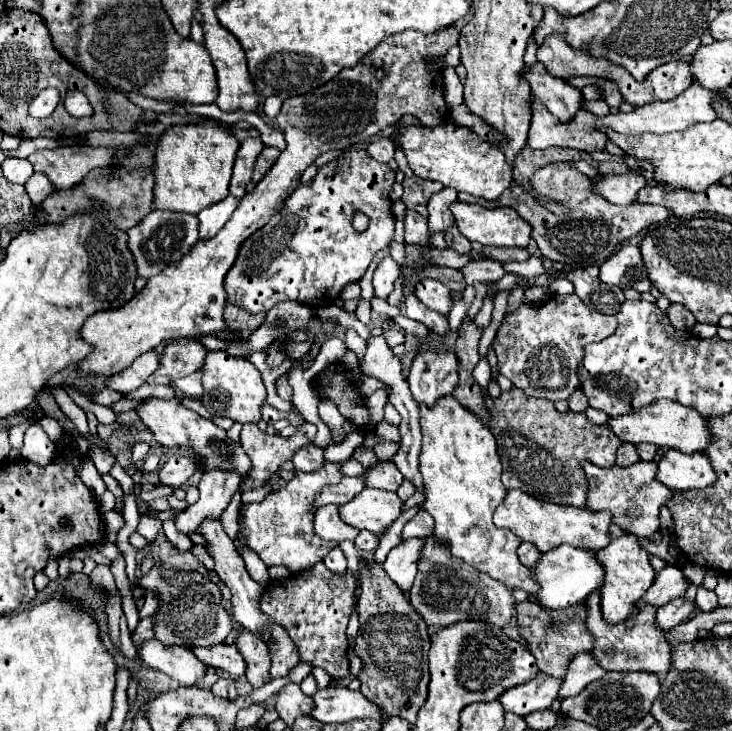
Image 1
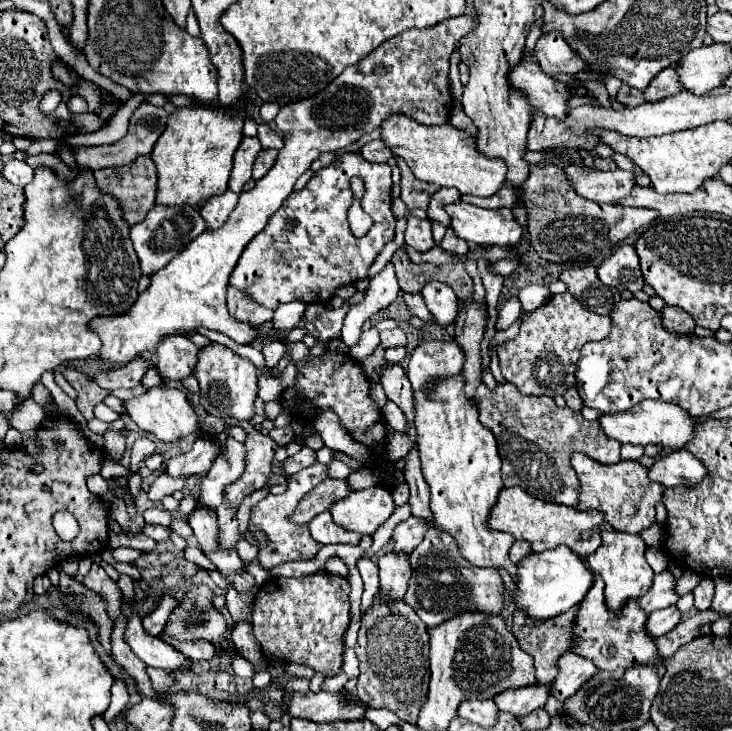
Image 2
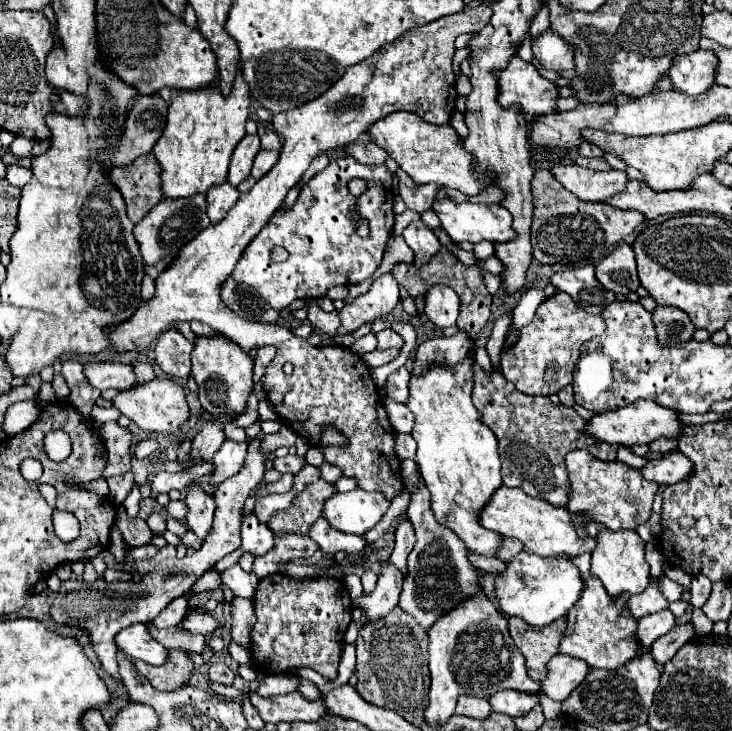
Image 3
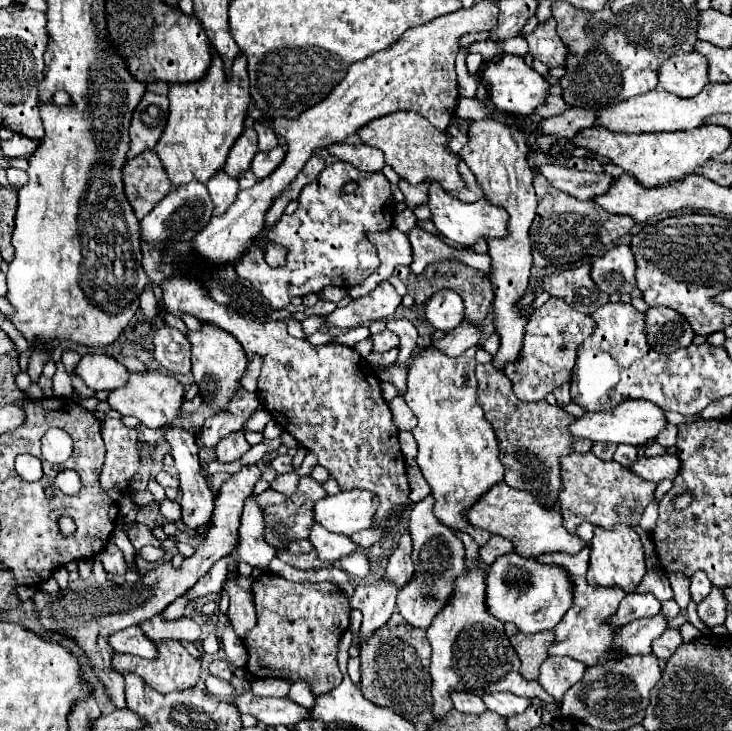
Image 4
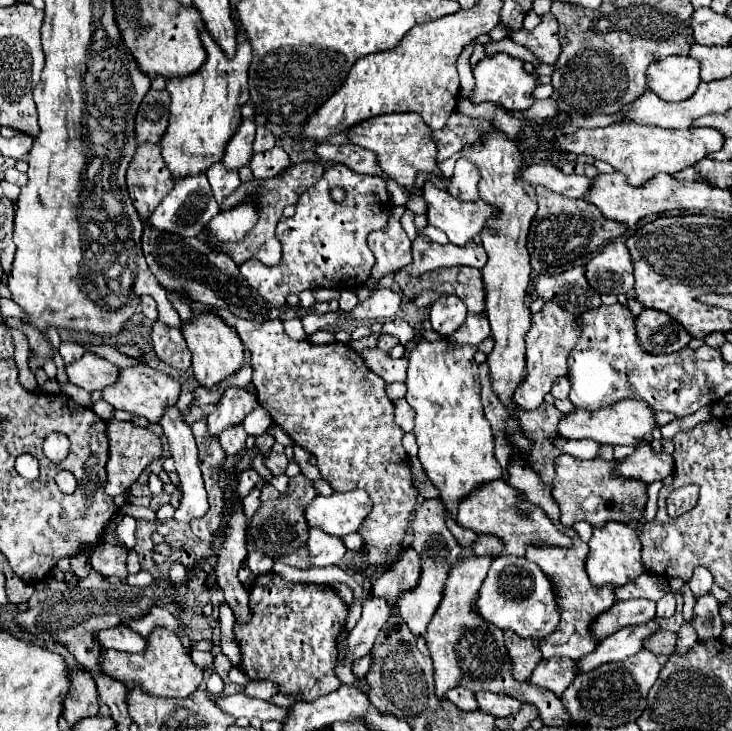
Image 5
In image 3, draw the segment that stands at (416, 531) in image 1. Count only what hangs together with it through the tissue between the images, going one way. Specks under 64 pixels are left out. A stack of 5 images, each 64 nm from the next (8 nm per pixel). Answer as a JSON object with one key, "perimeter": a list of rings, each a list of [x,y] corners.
{"perimeter":[[[406,520],[406,522],[400,522],[400,526],[396,528],[396,544],[394,544],[394,550],[390,554],[390,564],[394,568],[398,568],[400,572],[406,574],[406,558],[410,554],[410,550],[414,548],[414,530],[412,530],[412,524]]]}

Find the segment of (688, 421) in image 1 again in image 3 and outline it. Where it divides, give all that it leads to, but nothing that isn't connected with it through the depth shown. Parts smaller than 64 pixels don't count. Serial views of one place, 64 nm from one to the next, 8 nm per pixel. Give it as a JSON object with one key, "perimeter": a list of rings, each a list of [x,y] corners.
{"perimeter":[[[640,400],[640,402],[632,402],[616,412],[608,412],[608,414],[594,414],[586,426],[584,432],[592,434],[594,438],[608,442],[608,444],[620,444],[620,446],[634,446],[634,444],[650,444],[660,436],[668,436],[668,438],[678,438],[682,430],[680,420],[676,418],[676,410],[668,410],[652,400]]]}

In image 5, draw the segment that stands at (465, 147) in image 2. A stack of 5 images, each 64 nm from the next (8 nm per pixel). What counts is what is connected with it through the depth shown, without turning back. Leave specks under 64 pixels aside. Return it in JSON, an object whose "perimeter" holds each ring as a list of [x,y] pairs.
{"perimeter":[[[414,112],[374,116],[374,118],[358,122],[350,130],[346,130],[348,140],[356,146],[372,150],[376,154],[376,162],[380,164],[382,172],[388,174],[392,180],[396,180],[404,188],[414,186],[418,172],[442,176],[438,170],[438,164],[436,164],[436,142],[430,138],[430,134],[432,134],[432,130]]]}

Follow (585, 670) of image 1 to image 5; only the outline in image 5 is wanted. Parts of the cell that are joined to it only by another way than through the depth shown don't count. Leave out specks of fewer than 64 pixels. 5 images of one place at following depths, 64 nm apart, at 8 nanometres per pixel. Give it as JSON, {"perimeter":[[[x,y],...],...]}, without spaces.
{"perimeter":[[[570,658],[542,660],[534,668],[534,672],[530,674],[528,682],[560,696],[568,688],[568,684],[572,684],[572,680],[576,678],[576,668],[574,666],[576,666],[576,662],[570,660]]]}

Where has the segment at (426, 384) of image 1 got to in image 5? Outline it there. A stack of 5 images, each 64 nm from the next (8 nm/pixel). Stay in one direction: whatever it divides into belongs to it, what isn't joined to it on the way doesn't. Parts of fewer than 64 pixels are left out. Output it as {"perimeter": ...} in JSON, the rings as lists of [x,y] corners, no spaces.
{"perimeter":[[[468,314],[466,322],[450,336],[450,340],[456,344],[480,344],[488,336],[490,336],[490,324],[486,316]]]}

